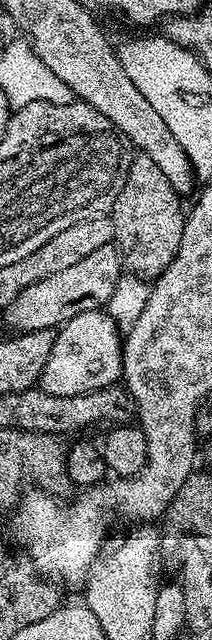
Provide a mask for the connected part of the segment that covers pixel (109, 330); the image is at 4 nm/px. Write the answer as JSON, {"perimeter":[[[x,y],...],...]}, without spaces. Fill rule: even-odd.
{"perimeter":[[[108,310],[88,311],[71,317],[71,321],[61,324],[54,334],[51,357],[47,357],[47,365],[43,365],[41,390],[55,393],[55,397],[75,397],[79,393],[114,386],[122,378],[122,342],[122,328],[117,326]]]}

